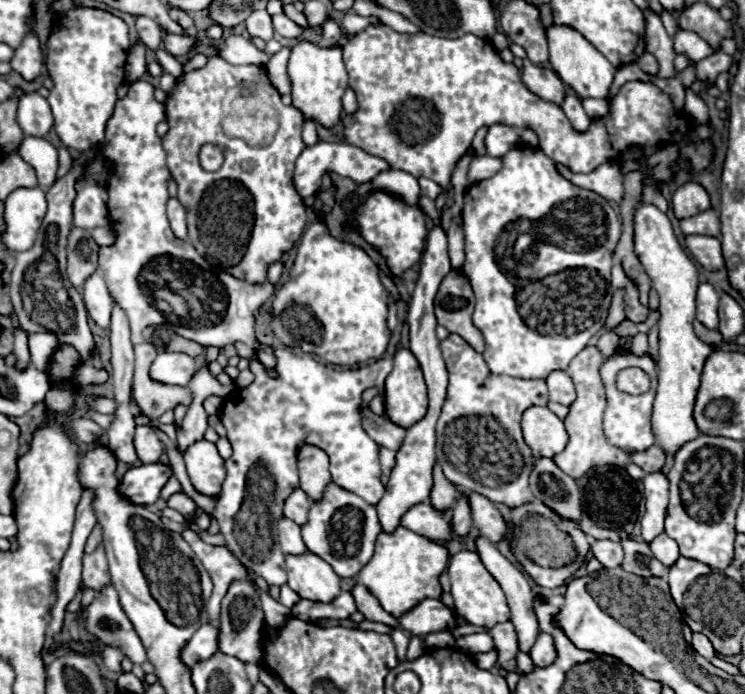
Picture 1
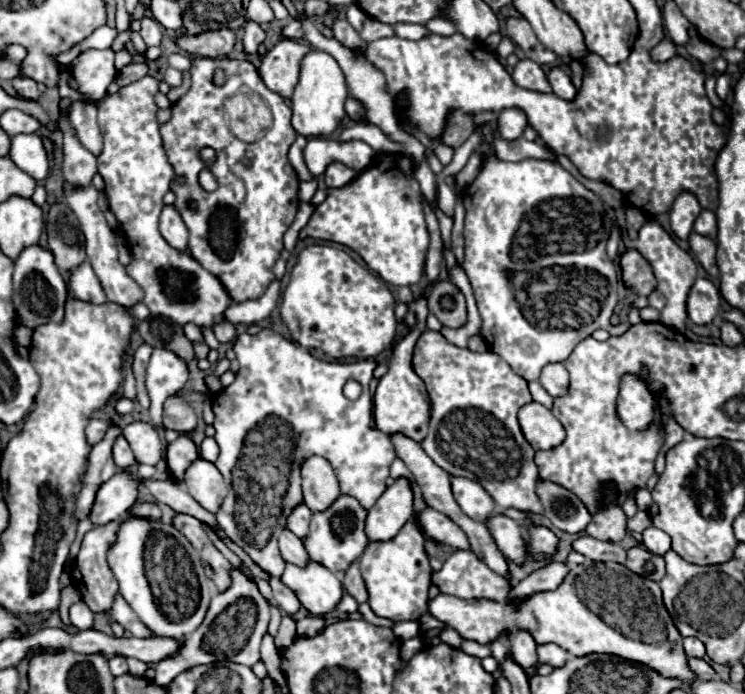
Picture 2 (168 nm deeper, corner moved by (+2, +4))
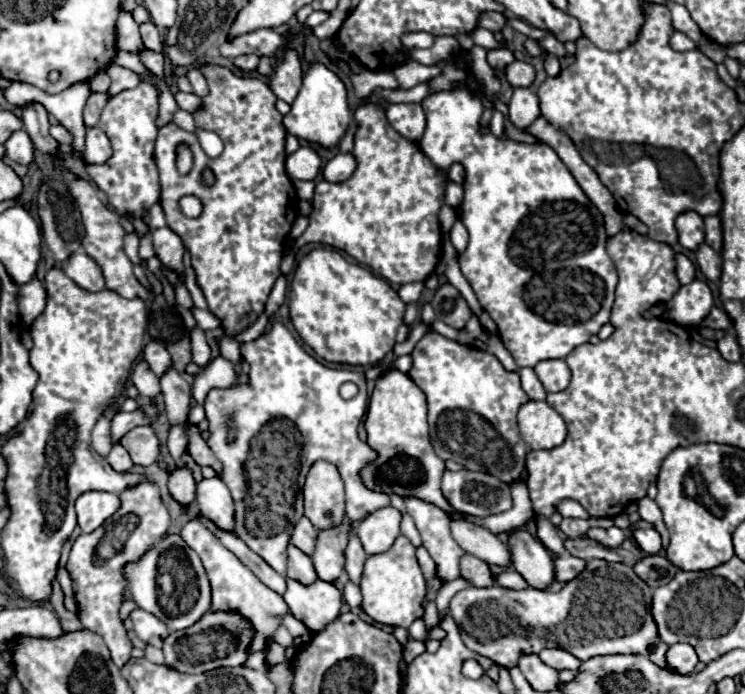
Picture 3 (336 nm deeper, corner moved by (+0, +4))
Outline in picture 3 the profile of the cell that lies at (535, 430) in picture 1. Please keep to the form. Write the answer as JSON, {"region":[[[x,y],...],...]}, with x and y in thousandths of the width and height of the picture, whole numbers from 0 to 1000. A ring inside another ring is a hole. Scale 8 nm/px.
{"region":[[[709,578],[695,592],[701,633],[711,647],[744,647],[760,633],[757,604],[730,578]]]}

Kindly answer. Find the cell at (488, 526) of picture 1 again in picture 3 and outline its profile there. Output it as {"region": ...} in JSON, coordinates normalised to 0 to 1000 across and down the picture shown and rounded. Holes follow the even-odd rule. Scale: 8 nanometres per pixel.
{"region":[[[706,762],[687,765],[679,780],[685,791],[685,814],[717,849],[733,849],[744,837],[744,811],[736,791],[719,780]]]}

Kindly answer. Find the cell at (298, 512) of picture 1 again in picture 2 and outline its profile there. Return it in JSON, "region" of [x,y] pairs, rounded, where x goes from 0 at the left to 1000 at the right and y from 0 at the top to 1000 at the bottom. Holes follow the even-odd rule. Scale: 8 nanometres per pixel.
{"region":[[[405,725],[405,728],[400,728],[392,739],[389,739],[389,745],[387,745],[387,762],[400,774],[400,777],[411,777],[413,774],[413,754],[416,754],[416,748],[419,748],[419,739],[416,739],[416,733],[411,733],[411,728]]]}

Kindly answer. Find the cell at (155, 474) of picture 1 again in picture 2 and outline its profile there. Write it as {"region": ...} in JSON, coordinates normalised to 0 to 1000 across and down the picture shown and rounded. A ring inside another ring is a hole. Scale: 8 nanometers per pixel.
{"region":[[[158,682],[148,693],[137,696],[129,707],[123,736],[118,748],[126,756],[140,756],[164,745],[185,722],[185,687],[180,682]]]}

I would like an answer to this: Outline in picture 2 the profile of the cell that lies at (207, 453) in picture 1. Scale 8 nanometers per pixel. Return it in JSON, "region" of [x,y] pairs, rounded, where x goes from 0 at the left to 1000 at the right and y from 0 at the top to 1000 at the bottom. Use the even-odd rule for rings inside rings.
{"region":[[[266,659],[266,664],[260,664],[260,670],[255,670],[255,676],[250,679],[250,702],[252,710],[282,739],[290,739],[295,733],[306,710],[293,676],[271,659]]]}

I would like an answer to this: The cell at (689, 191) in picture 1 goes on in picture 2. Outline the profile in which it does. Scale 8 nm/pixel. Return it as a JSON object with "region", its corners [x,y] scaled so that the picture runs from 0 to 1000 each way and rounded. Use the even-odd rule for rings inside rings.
{"region":[[[913,278],[907,284],[907,290],[899,301],[899,327],[910,344],[923,344],[940,304],[942,301],[929,278]]]}

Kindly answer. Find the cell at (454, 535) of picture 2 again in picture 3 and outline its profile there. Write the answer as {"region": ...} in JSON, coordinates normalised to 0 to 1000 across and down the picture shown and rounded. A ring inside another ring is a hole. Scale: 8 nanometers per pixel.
{"region":[[[623,748],[604,751],[604,768],[609,780],[631,800],[650,805],[658,814],[685,814],[685,794],[682,788],[655,762],[636,756]]]}

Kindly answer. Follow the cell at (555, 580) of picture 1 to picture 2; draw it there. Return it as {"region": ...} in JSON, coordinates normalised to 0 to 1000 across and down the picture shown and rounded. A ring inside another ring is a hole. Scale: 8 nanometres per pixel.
{"region":[[[714,759],[711,762],[711,771],[714,771],[714,794],[722,797],[722,800],[741,800],[744,797],[744,768],[733,759]]]}

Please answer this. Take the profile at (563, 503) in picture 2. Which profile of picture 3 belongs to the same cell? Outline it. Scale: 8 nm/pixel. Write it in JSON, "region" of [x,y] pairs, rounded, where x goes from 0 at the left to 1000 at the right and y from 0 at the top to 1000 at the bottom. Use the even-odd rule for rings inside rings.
{"region":[[[792,745],[792,748],[754,748],[752,765],[760,774],[773,777],[773,774],[784,774],[792,759],[811,759],[811,762],[816,762],[821,756],[824,756],[824,751],[816,748],[816,745],[813,748],[797,748],[797,745]]]}

